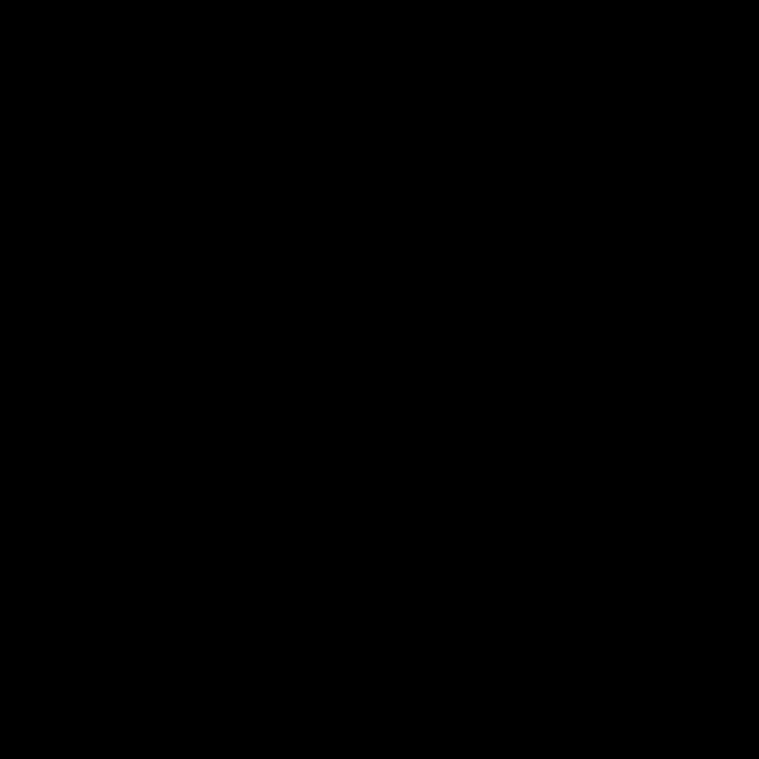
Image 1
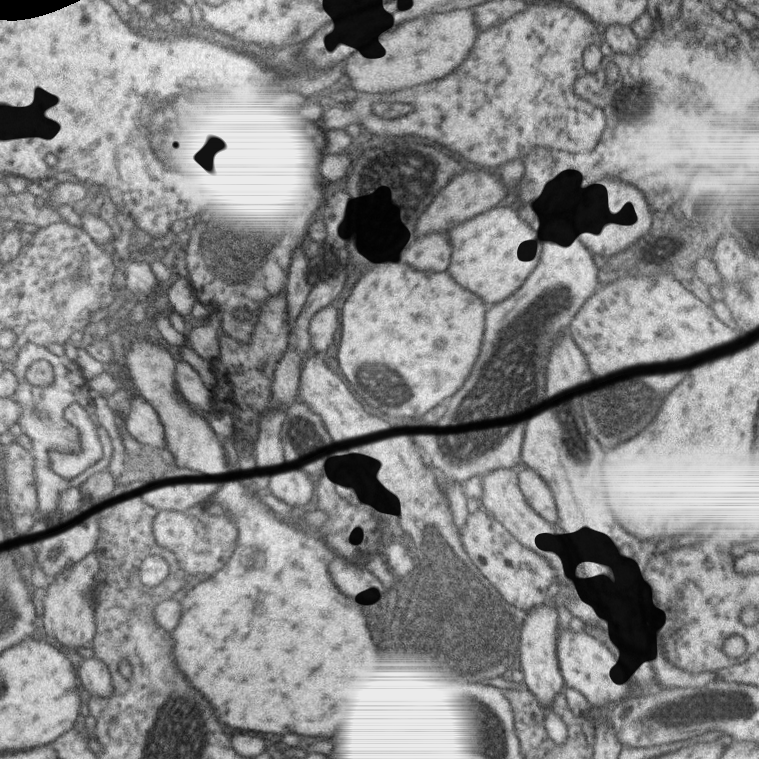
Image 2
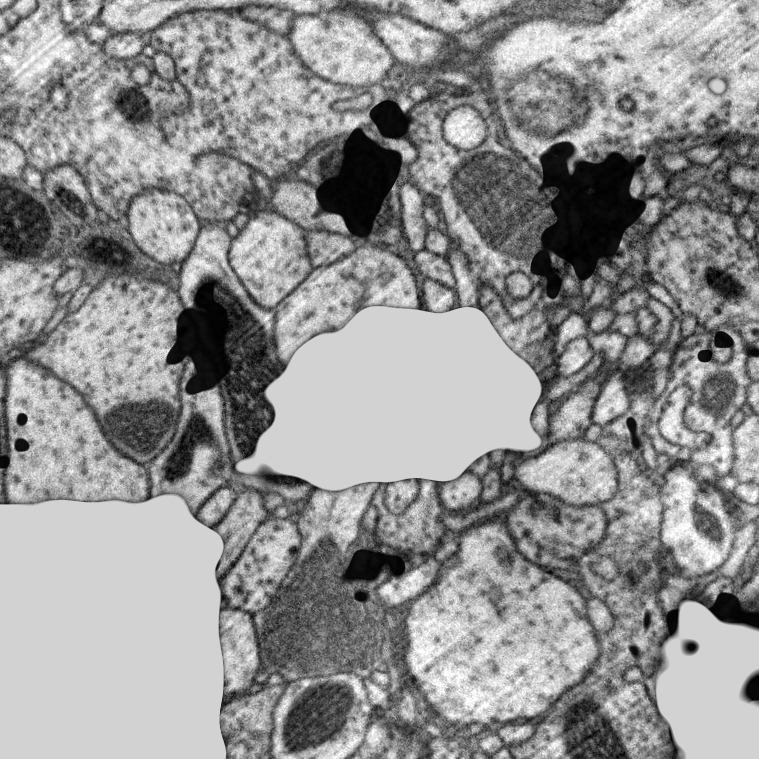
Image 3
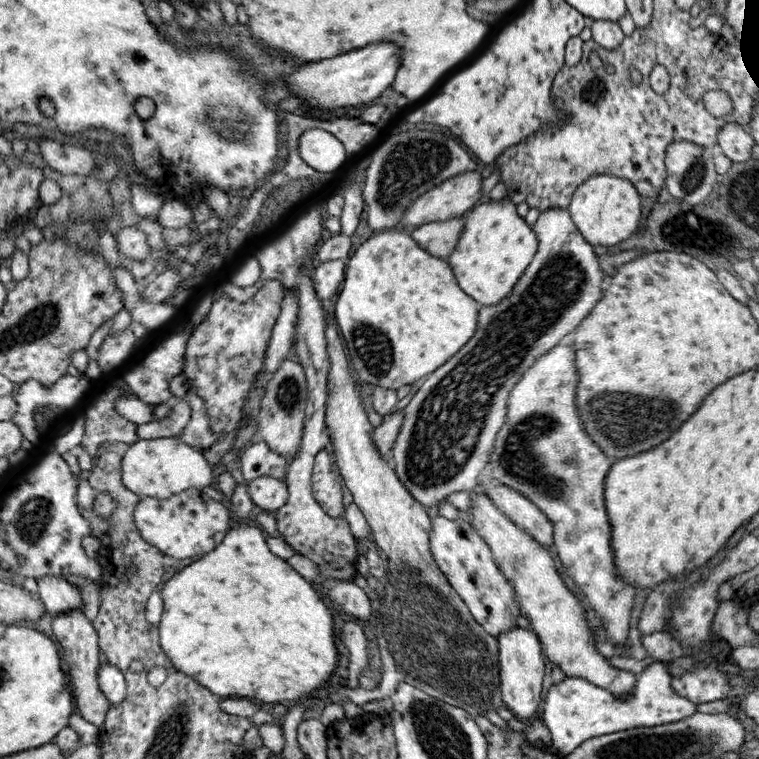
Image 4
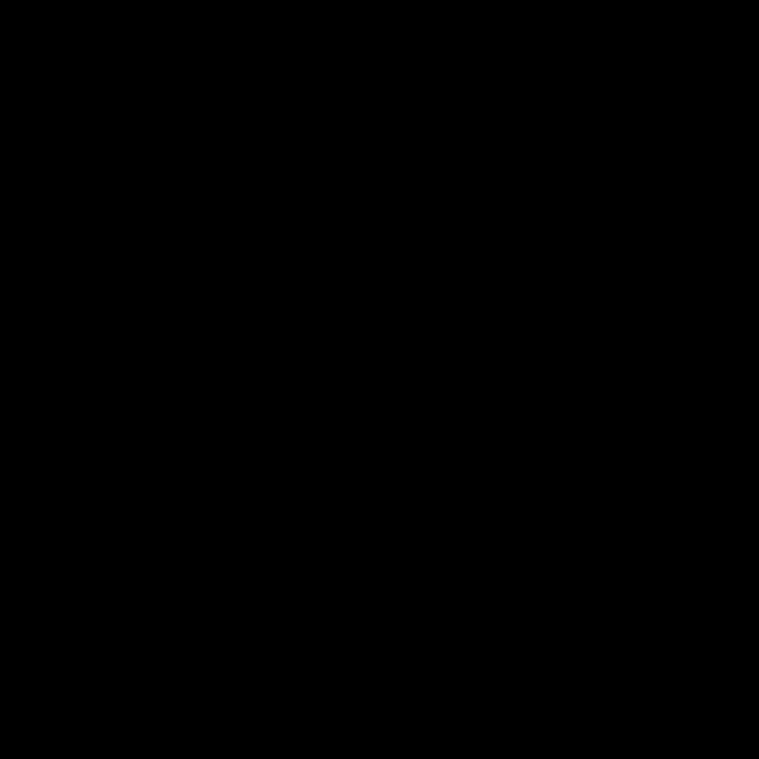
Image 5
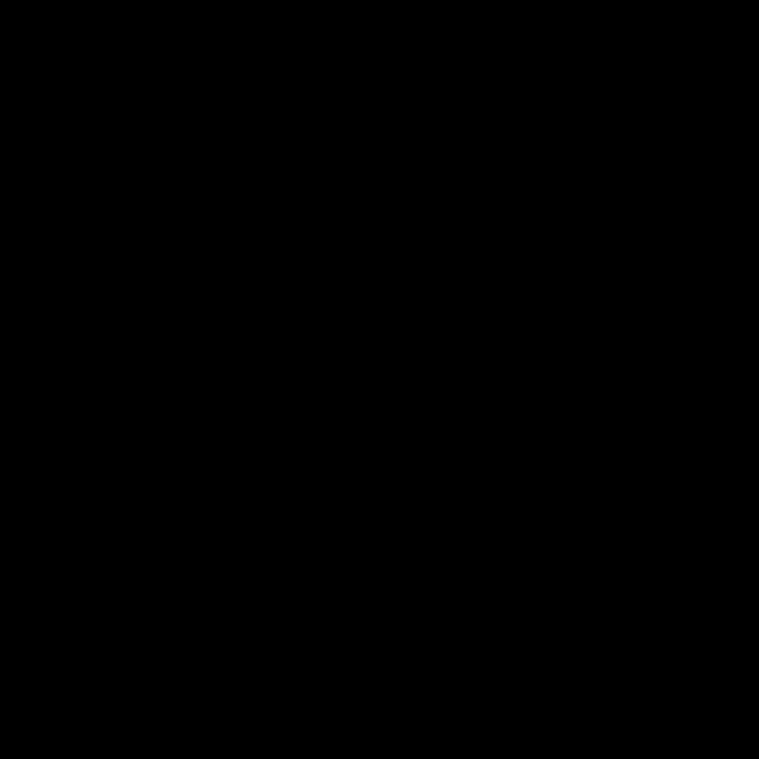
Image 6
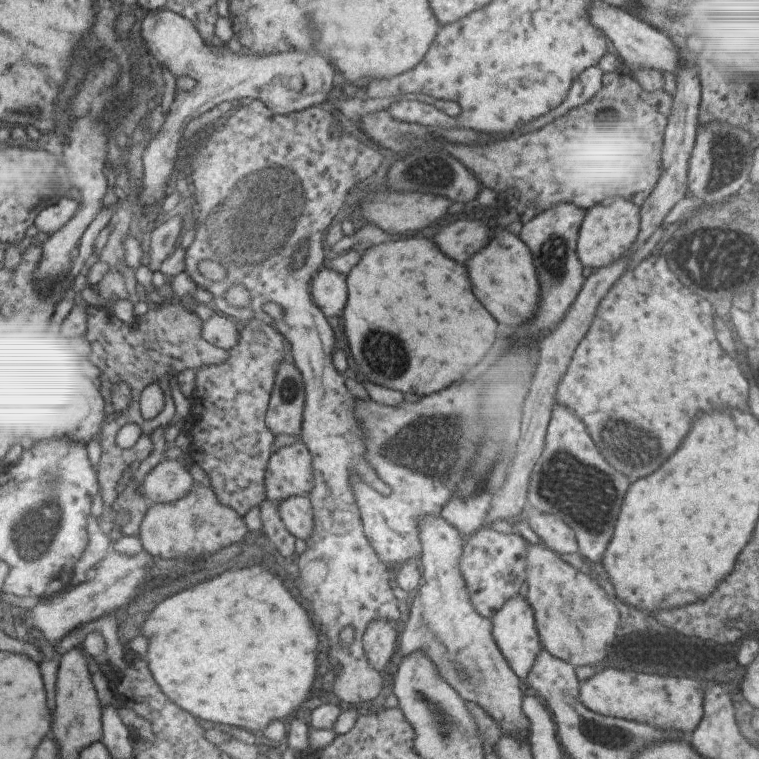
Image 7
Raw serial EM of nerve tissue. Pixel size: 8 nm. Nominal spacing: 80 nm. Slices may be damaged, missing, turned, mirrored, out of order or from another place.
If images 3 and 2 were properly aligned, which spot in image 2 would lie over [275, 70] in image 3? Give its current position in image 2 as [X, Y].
[487, 64]

